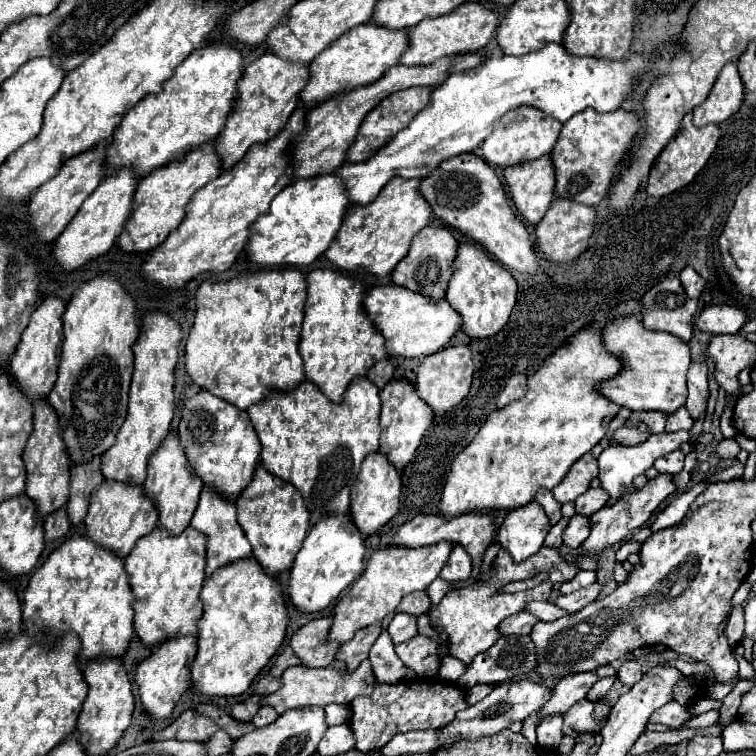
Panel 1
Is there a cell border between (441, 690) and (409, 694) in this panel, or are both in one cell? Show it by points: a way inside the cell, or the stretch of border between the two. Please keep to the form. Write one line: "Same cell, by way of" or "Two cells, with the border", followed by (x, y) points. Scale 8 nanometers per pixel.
Same cell, by way of (424, 694)

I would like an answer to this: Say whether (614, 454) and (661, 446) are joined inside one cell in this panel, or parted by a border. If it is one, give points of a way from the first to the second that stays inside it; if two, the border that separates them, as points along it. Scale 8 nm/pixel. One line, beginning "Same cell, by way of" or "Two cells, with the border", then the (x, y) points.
Same cell, by way of (638, 452)

